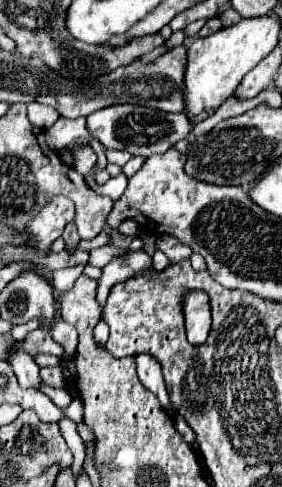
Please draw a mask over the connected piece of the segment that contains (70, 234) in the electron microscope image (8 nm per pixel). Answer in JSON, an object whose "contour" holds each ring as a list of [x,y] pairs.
{"contour":[[[68,222],[68,224],[66,224],[62,238],[64,238],[64,242],[66,242],[66,250],[68,250],[68,252],[74,252],[74,246],[80,242],[80,236],[76,234],[74,222]]]}

